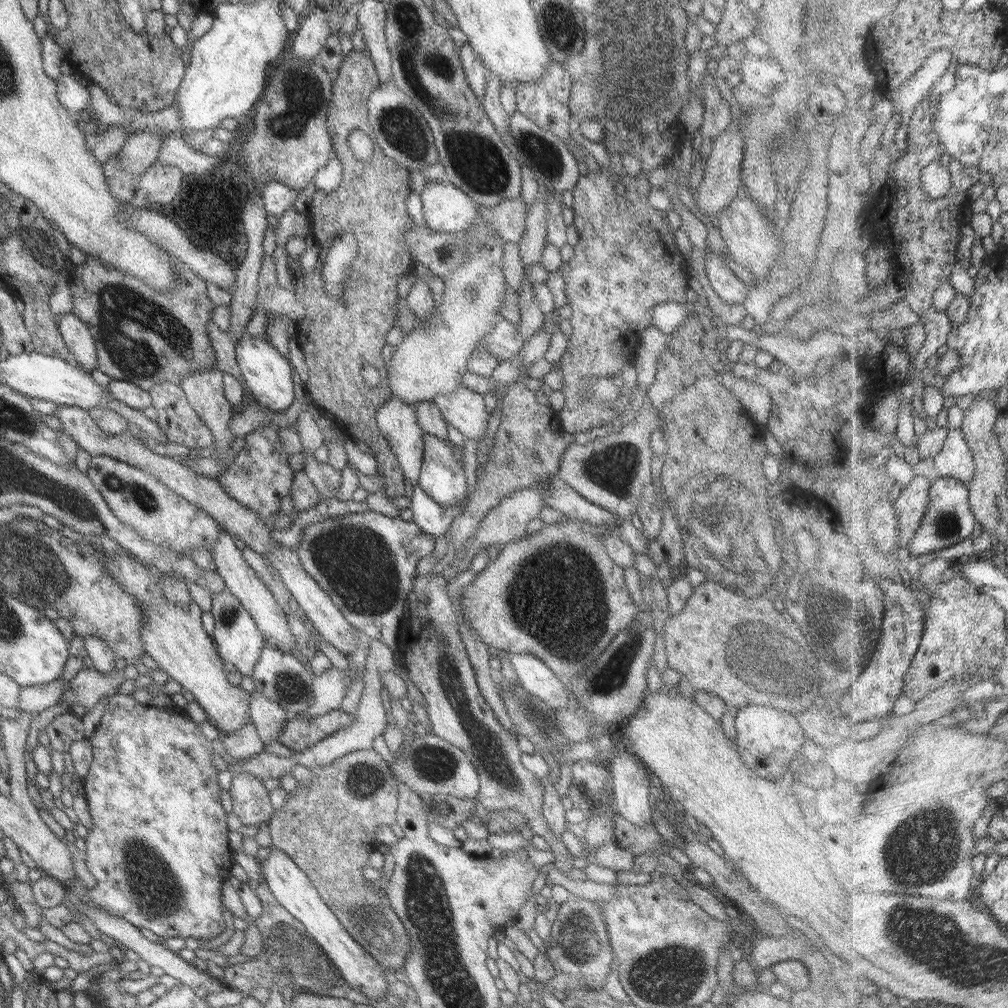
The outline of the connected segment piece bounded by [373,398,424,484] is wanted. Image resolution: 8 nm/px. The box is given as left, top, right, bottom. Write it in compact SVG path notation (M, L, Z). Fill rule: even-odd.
M389 398L373 416L378 431L397 459L402 475L415 483L422 461L424 432L415 422L413 405Z

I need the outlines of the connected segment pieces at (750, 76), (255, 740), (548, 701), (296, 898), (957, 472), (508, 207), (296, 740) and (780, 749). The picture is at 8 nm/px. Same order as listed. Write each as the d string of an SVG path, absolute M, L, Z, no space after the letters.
M742 58L737 62L738 68L741 72L740 81L743 84L747 84L749 88L757 88L757 86L763 86L763 92L761 92L761 98L764 94L769 95L769 92L773 90L775 84L783 82L783 74L779 72L777 74L777 68L773 68L773 60L771 58Z
M247 719L235 732L226 735L219 743L223 754L228 754L231 760L247 760L252 755L257 755L263 748L251 719Z
M511 654L508 662L513 667L516 682L527 694L543 701L551 709L566 708L568 693L557 682L552 670L532 654Z
M269 848L267 858L259 863L260 880L269 887L277 905L302 924L306 935L312 938L327 955L332 965L338 970L339 976L365 998L383 999L387 993L387 972L349 936L332 911L320 900L315 888L306 878L306 874L293 862L292 858L289 858L282 850Z
M952 429L944 449L934 458L936 474L967 484L974 479L976 460L962 429Z
M521 197L502 200L495 206L478 205L479 218L488 222L503 239L503 242L519 244L525 230L528 206Z
M340 709L328 710L326 713L312 717L295 715L281 725L277 732L277 742L292 752L301 752L347 726L352 721L352 717L353 715Z
M745 705L736 711L736 736L732 742L735 744L739 759L756 774L785 773L789 758L793 757L793 750L801 746L801 730L797 730L797 722L793 722L789 714L781 714L761 705Z

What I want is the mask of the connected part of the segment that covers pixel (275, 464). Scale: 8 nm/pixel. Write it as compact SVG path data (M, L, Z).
M275 424L258 426L246 434L245 444L229 463L228 469L219 476L218 485L233 500L241 503L247 510L260 516L275 513L279 500L290 495L290 482L294 472L287 465L287 454L280 445Z

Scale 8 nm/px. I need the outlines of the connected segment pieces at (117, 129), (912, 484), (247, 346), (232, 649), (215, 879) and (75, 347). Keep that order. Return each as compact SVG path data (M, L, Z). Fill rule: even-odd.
M120 126L106 127L101 133L85 133L85 142L96 161L103 164L118 152L120 146L123 146L124 138L131 134L131 131Z
M915 476L901 489L895 510L898 514L898 527L905 530L905 534L917 534L928 511L932 483L933 480L929 477Z
M247 334L234 343L234 356L239 374L245 383L245 389L252 392L258 405L265 406L270 412L285 411L294 400L289 361L266 343L262 337L251 337Z
M224 589L211 594L211 614L214 620L212 639L217 656L228 662L241 676L251 676L264 644L260 630L255 626L247 611Z
M118 694L110 695L107 698L107 705L104 707L102 716L99 719L94 734L86 739L91 748L92 760L85 779L82 780L83 790L85 792L85 803L87 803L88 813L91 819L91 828L87 830L85 839L85 852L82 852L82 859L85 868L95 879L96 886L87 891L85 899L89 907L104 910L111 916L118 916L135 926L135 928L150 930L156 934L160 940L166 938L213 938L216 935L223 934L225 925L221 918L220 902L221 883L228 881L230 877L230 868L234 864L231 860L231 849L227 844L228 828L226 824L227 815L221 808L219 801L219 784L217 783L218 771L211 762L211 749L217 749L216 745L207 742L199 732L196 722L185 714L182 709L165 711L156 709L149 705L141 705L133 702L131 699Z
M70 313L61 314L57 320L57 332L70 354L70 360L73 363L81 364L89 373L95 370L97 356L95 356L93 338L87 326Z

